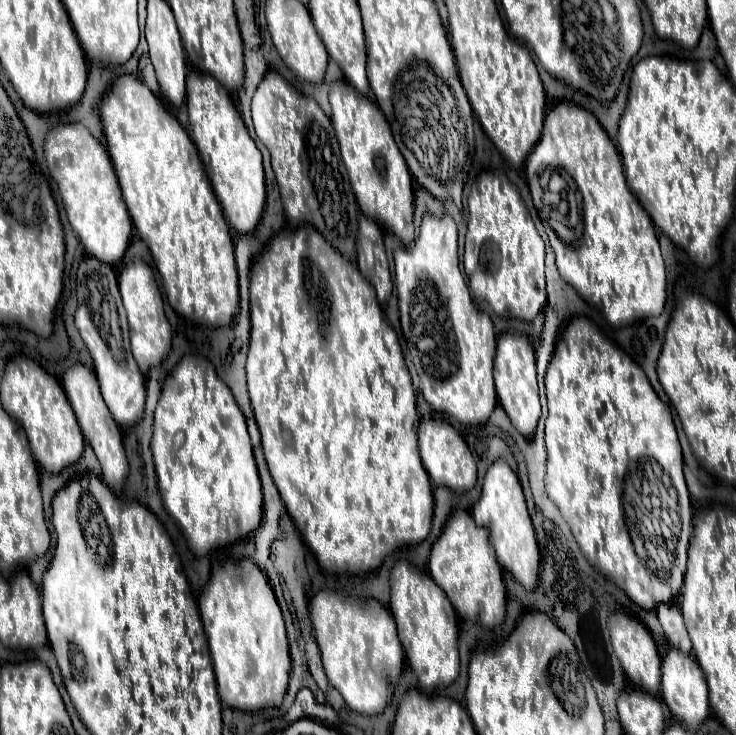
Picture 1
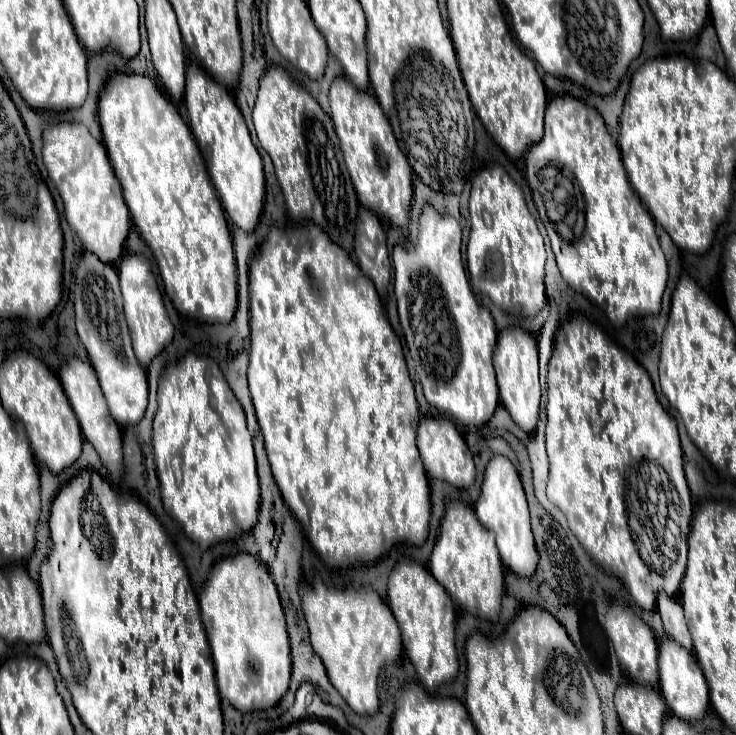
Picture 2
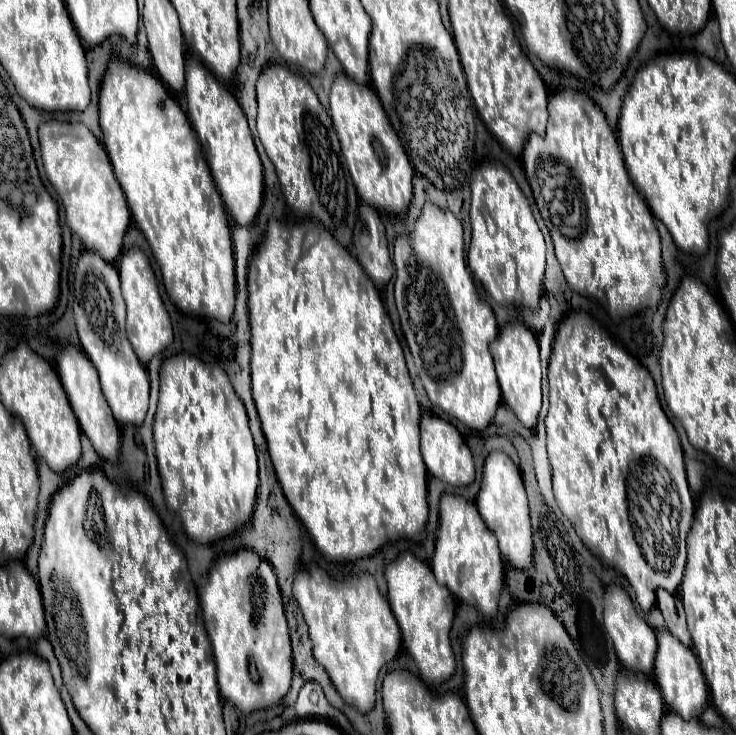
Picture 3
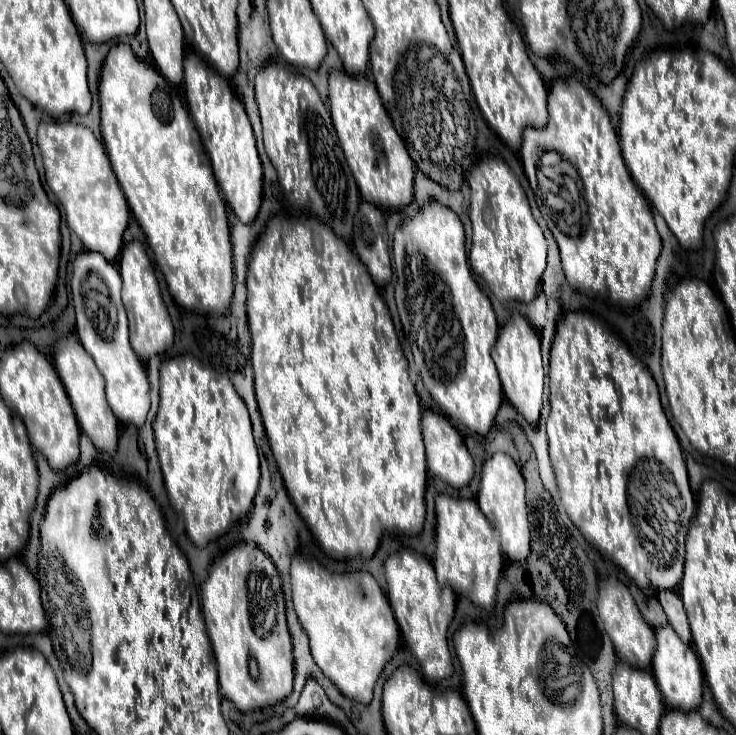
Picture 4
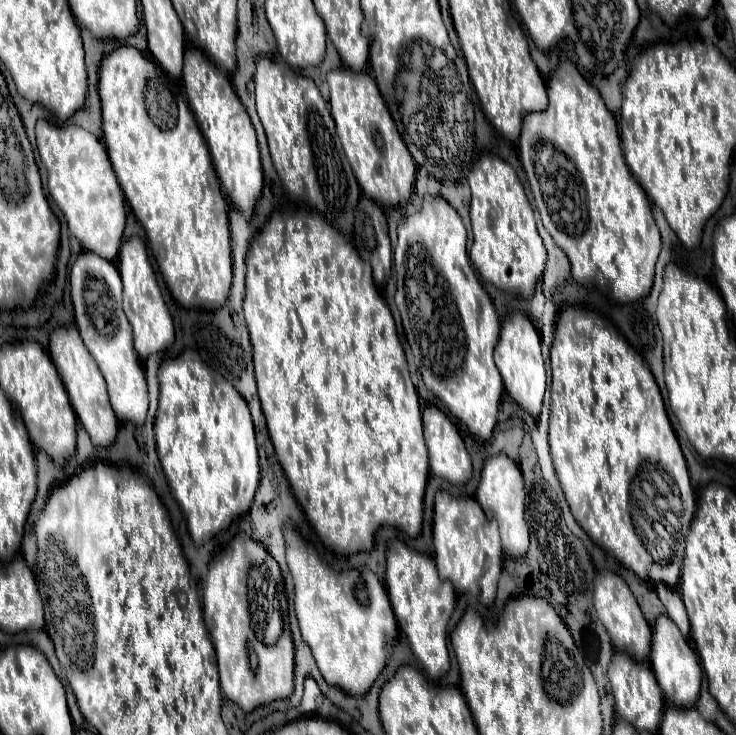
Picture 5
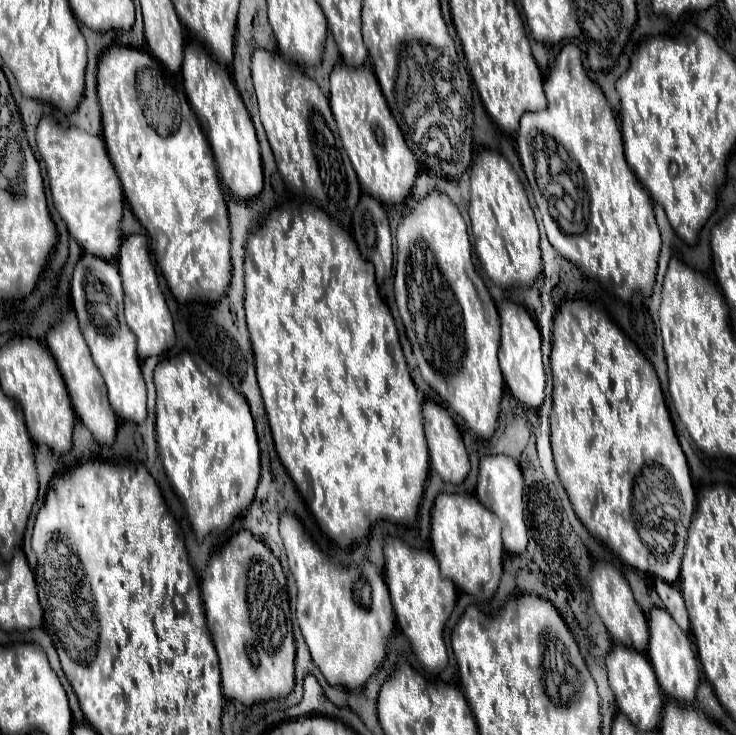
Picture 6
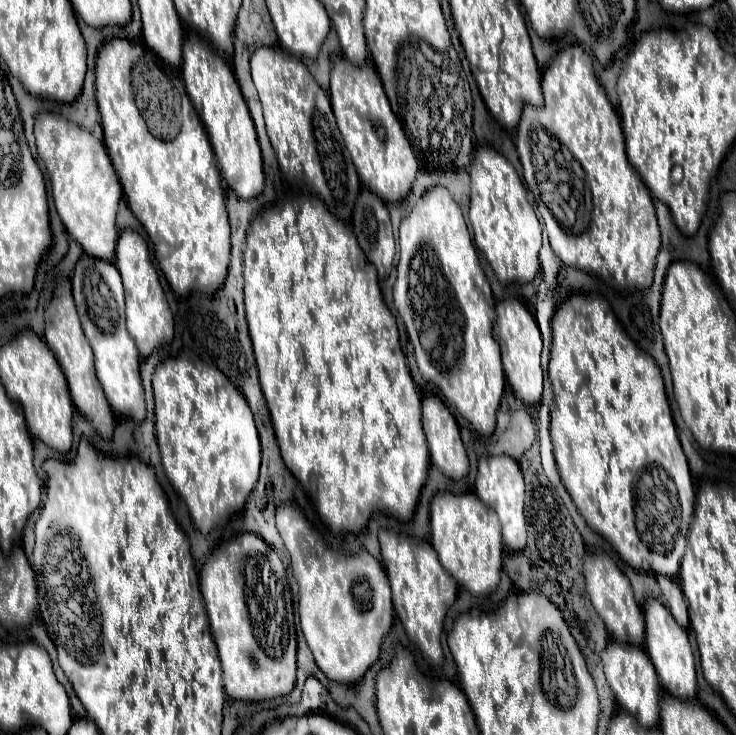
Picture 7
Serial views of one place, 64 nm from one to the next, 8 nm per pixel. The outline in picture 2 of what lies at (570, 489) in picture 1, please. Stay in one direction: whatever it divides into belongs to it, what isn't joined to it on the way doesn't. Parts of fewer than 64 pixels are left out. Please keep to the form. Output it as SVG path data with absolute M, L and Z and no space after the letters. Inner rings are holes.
M576 316L576 320L573 317L560 326L548 364L546 450L550 474L546 492L550 502L564 512L570 530L592 562L620 578L640 608L654 610L658 594L666 592L668 596L674 596L686 572L686 540L690 532L692 502L682 468L684 460L678 428L674 418L658 402L648 372L628 356L628 352L614 344L596 323L585 316Z

